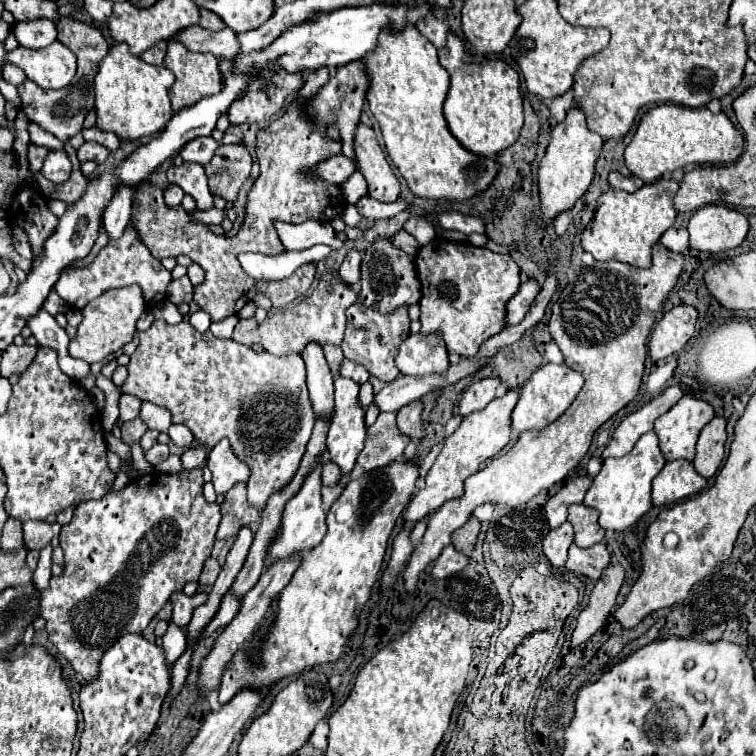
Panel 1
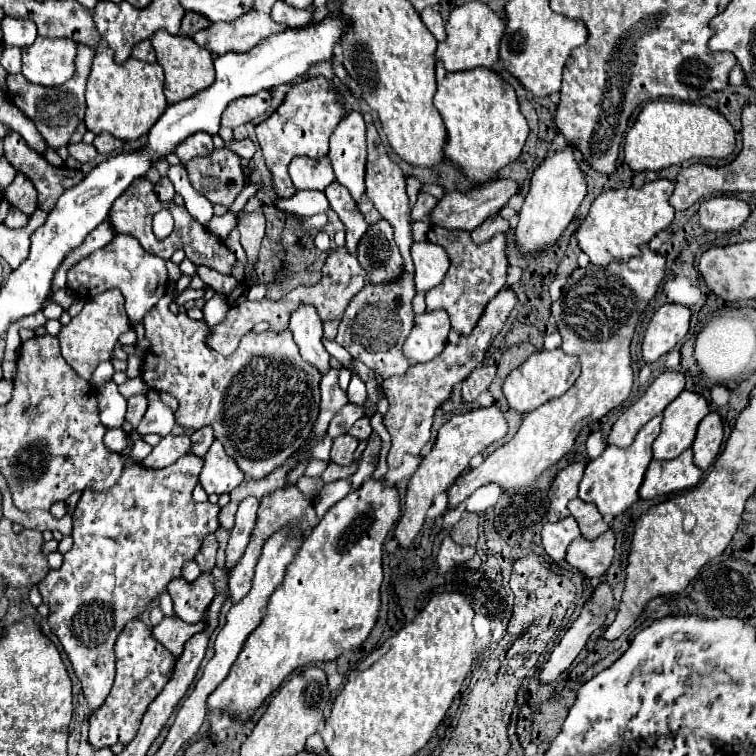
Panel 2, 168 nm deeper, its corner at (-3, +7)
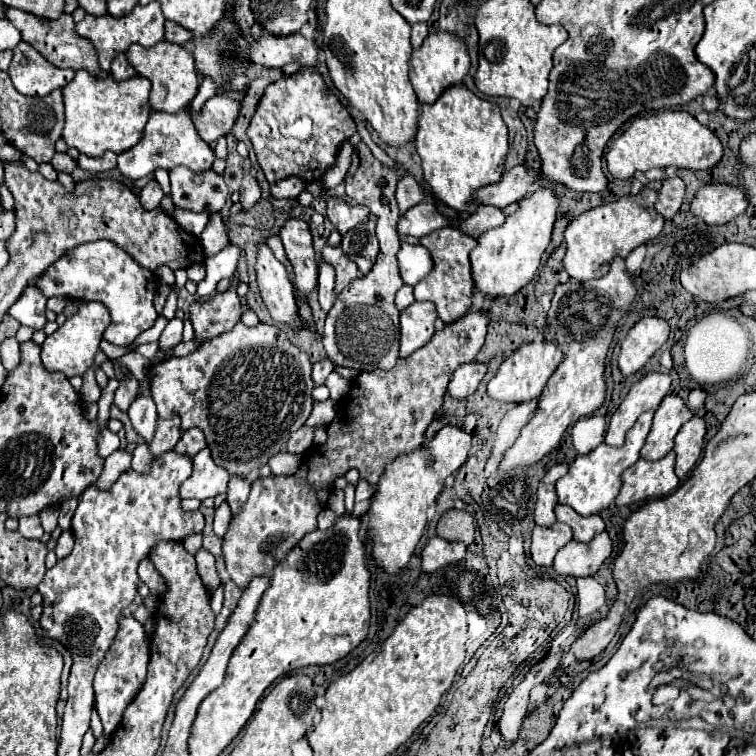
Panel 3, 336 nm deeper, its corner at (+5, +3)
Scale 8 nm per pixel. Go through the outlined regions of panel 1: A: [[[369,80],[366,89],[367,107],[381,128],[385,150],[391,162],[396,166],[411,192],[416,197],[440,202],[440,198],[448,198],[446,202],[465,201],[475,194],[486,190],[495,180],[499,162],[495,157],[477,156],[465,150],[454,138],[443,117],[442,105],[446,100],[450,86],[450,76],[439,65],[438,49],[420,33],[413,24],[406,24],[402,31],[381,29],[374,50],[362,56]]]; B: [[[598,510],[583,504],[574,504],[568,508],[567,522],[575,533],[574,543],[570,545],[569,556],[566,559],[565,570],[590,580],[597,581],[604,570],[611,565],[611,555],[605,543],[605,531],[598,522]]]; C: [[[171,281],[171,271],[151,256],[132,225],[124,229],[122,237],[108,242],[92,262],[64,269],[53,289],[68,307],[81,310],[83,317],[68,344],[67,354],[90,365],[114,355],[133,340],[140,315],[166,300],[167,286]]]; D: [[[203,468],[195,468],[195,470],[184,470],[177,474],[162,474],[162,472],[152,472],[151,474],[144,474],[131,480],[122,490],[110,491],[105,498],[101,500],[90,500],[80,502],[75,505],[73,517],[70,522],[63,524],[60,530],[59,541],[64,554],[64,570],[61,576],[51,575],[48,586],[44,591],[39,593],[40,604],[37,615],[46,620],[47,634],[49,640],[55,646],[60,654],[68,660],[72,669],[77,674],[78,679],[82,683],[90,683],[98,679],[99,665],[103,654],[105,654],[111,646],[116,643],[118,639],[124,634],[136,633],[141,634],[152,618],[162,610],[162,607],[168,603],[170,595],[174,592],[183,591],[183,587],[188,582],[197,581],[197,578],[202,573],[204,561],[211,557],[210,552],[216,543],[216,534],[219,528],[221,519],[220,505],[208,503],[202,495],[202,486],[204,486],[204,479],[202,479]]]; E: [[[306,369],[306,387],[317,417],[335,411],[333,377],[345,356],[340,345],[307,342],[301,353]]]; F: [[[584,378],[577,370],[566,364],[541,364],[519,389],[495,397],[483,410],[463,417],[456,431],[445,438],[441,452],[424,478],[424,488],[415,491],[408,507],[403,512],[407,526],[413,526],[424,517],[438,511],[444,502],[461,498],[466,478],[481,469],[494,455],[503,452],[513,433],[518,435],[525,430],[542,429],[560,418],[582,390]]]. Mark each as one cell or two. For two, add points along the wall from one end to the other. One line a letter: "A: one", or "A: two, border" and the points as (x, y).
A: one
B: two, border (604, 541), (602, 540), (588, 547), (581, 547), (574, 543)
C: two, border (148, 307), (142, 299), (141, 290), (130, 284), (94, 297), (81, 310)
D: one
E: two, border (323, 345), (323, 356), (333, 376)
F: two, border (519, 389), (515, 405), (510, 414), (510, 429), (513, 432)

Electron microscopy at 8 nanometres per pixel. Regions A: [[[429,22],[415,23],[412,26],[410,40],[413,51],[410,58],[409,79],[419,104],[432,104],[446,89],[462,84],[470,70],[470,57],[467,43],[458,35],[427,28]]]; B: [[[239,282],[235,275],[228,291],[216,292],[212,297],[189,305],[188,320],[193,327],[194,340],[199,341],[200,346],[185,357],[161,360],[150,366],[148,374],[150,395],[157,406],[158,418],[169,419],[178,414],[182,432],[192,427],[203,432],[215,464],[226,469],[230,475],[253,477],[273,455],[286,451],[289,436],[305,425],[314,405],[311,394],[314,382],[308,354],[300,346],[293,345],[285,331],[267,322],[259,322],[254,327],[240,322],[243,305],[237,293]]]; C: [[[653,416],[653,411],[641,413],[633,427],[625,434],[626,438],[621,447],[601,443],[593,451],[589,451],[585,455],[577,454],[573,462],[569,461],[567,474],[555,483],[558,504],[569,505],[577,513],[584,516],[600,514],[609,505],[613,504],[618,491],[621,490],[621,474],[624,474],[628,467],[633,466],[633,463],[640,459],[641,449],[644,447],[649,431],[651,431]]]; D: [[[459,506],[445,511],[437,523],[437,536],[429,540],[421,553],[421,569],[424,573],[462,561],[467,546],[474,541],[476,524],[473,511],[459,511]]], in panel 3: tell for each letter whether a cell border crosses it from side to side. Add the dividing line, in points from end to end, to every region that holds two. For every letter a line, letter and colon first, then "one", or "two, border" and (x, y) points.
A: two, border (431, 29), (421, 45), (413, 50)
B: two, border (239, 322), (230, 329), (200, 343)
C: one
D: two, border (437, 536), (446, 540), (461, 541), (466, 546)

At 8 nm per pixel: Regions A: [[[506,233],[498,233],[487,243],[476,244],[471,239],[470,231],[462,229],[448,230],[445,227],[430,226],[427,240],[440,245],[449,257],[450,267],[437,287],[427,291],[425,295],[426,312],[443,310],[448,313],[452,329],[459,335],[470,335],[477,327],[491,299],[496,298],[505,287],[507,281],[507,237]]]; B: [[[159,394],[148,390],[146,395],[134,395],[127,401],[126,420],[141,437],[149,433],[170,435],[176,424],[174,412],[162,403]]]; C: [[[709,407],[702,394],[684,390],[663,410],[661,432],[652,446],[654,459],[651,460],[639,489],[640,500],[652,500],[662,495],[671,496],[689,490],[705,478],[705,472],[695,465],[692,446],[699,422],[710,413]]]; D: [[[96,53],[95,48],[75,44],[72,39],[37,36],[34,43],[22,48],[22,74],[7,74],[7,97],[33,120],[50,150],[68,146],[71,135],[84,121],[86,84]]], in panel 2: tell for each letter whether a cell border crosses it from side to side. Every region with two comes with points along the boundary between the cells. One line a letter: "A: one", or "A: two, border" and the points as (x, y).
A: one
B: two, border (146, 395), (147, 408), (137, 424), (136, 430)
C: two, border (691, 448), (686, 448), (675, 457), (669, 459), (654, 458)
D: two, border (76, 44), (76, 55), (73, 61), (74, 72), (60, 85), (38, 85), (21, 74)

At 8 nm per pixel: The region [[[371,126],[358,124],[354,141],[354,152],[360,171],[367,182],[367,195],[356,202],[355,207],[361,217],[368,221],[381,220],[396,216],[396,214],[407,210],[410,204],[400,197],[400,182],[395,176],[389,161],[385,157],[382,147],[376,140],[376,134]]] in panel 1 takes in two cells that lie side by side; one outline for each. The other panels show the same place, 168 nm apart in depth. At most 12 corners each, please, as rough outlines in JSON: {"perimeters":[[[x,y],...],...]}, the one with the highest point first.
{"perimeters":[[[358,124],[354,152],[370,198],[395,202],[400,182],[371,126]],[[366,196],[356,202],[361,217],[374,221],[396,216],[410,204],[399,197],[393,203]]]}

